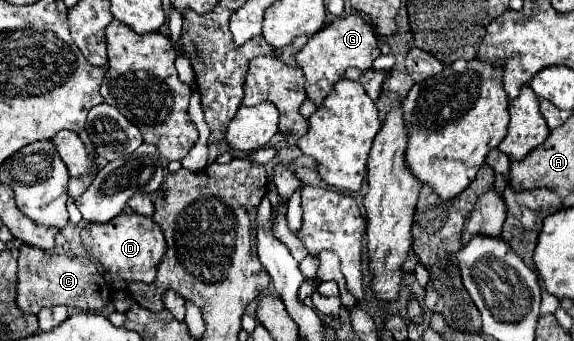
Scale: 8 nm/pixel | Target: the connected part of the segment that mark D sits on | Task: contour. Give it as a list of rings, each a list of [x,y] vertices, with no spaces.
[[[129,211],[113,217],[113,221],[101,223],[101,225],[97,225],[97,223],[85,225],[81,231],[81,241],[87,249],[87,253],[103,265],[107,281],[109,283],[117,281],[117,285],[113,285],[115,289],[123,289],[133,281],[151,283],[155,279],[155,271],[157,271],[155,267],[159,265],[159,261],[167,249],[161,229],[149,217],[143,217],[139,213],[129,213]]]

